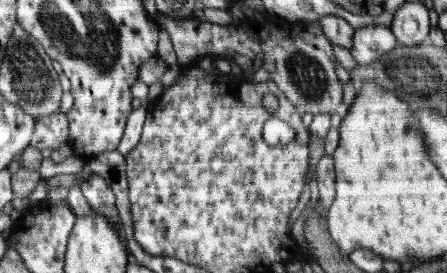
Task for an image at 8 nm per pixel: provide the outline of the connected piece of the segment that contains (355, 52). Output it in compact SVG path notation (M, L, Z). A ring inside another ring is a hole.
M369 24L355 29L353 47L349 51L358 65L363 65L390 53L397 45L398 39L391 28Z

